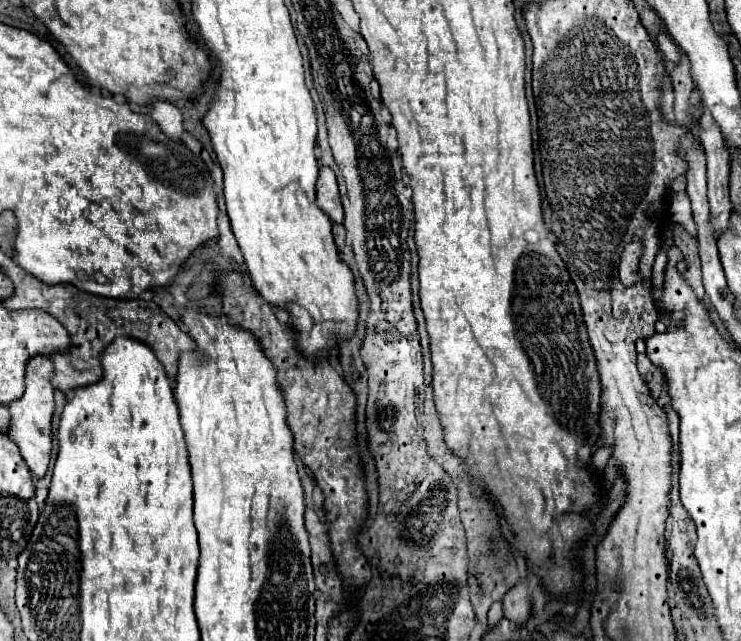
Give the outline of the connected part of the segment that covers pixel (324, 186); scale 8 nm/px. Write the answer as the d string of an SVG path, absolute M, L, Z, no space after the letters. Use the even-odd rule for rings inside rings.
M326 166L320 168L320 176L318 176L318 182L316 182L316 202L334 224L344 222L344 210L342 210L340 196L338 196L336 176Z

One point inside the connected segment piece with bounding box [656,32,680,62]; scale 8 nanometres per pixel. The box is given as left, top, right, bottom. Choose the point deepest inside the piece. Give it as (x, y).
(665, 45)

